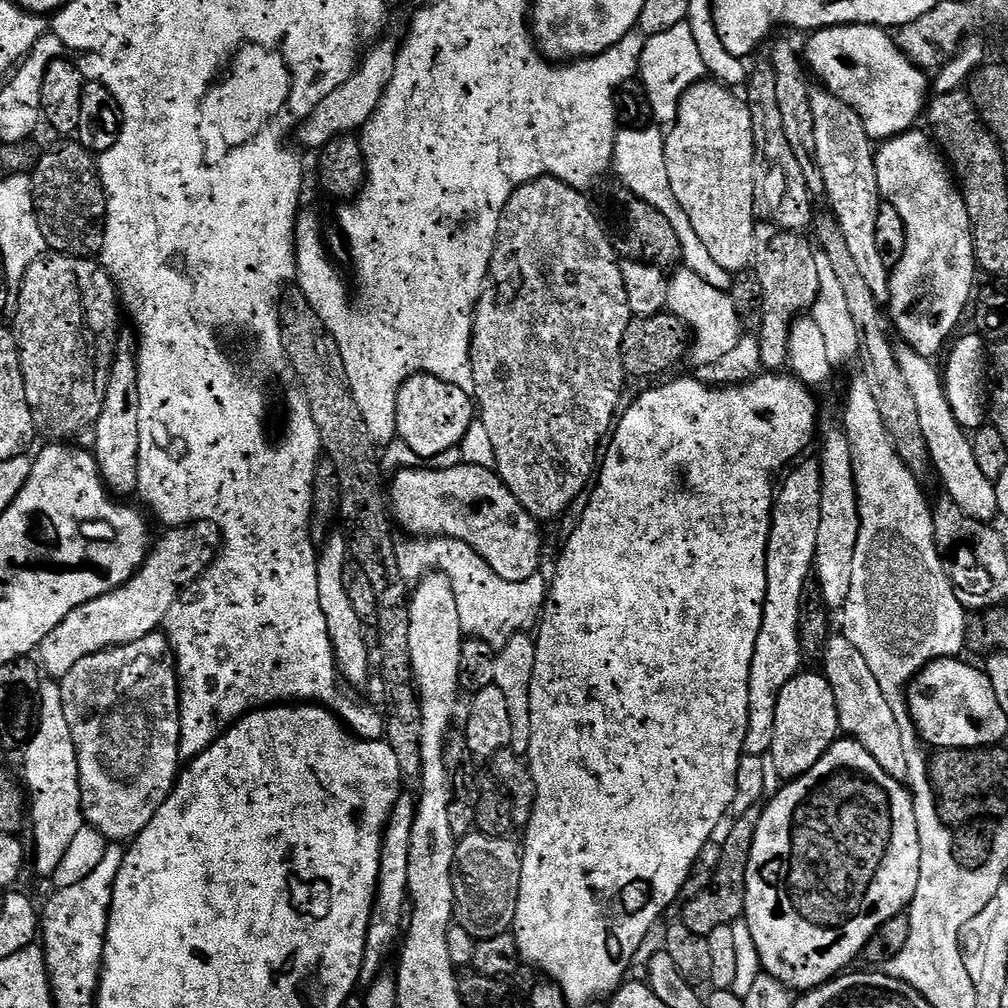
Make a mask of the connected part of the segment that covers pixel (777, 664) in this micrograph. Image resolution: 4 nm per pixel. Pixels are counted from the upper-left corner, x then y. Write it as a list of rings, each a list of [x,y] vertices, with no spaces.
[[[815,459],[807,460],[800,462],[805,464],[797,463],[783,477],[784,485],[781,488],[779,485],[772,506],[772,529],[768,539],[768,589],[762,630],[758,634],[754,662],[750,666],[750,718],[744,743],[745,753],[749,756],[767,757],[771,753],[778,694],[782,686],[786,686],[786,682],[797,676],[802,668],[798,610],[802,602],[804,585],[808,583],[814,572],[818,522],[822,518],[820,465]]]

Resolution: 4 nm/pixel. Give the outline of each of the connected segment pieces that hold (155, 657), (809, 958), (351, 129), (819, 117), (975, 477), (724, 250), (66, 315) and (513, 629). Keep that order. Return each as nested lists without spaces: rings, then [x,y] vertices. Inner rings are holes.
[[[159,631],[151,632],[146,638],[138,642],[123,644],[117,648],[107,648],[105,652],[90,654],[90,658],[82,658],[70,674],[66,674],[59,681],[62,694],[62,708],[69,722],[70,732],[73,734],[74,746],[77,750],[78,778],[81,788],[81,806],[83,808],[83,823],[89,828],[98,830],[109,842],[124,840],[131,842],[136,839],[146,826],[150,826],[150,818],[158,814],[158,810],[172,792],[172,786],[176,783],[176,777],[182,768],[182,757],[180,755],[180,678],[176,674],[176,655],[172,652],[172,645],[168,637]]]
[[[838,738],[818,758],[818,762],[806,774],[789,779],[788,784],[772,801],[763,805],[764,813],[759,813],[754,834],[753,849],[750,850],[749,866],[745,880],[745,906],[742,919],[749,924],[753,935],[754,946],[757,947],[760,967],[765,973],[778,982],[782,982],[789,990],[807,994],[814,988],[820,988],[829,980],[836,979],[845,971],[844,968],[852,959],[859,957],[864,951],[866,942],[890,918],[901,915],[911,905],[914,894],[918,890],[920,863],[922,862],[922,846],[918,842],[918,818],[914,818],[914,802],[911,791],[901,781],[896,780],[878,762],[874,762],[870,750],[851,738]]]
[[[384,40],[377,48],[368,52],[368,57],[359,61],[358,67],[352,77],[345,82],[334,94],[326,94],[322,102],[313,110],[294,133],[294,140],[304,148],[319,150],[324,148],[334,138],[351,136],[359,133],[364,123],[370,120],[380,107],[380,100],[387,92],[392,80],[396,76],[397,41]]]
[[[816,90],[812,93],[814,110],[814,130],[818,145],[818,166],[824,179],[822,191],[828,195],[831,215],[836,217],[842,234],[846,234],[846,243],[858,271],[881,302],[887,301],[890,269],[878,255],[878,245],[874,229],[878,222],[878,210],[882,203],[878,174],[876,173],[876,154],[874,141],[866,134],[862,118],[842,98],[827,90]]]
[[[907,346],[897,347],[896,357],[902,375],[905,376],[906,383],[909,384],[910,391],[914,394],[914,403],[918,406],[918,422],[922,422],[922,434],[926,438],[926,446],[928,447],[928,459],[934,472],[940,475],[945,490],[948,491],[945,492],[947,499],[954,501],[970,518],[985,522],[995,521],[998,516],[998,494],[995,483],[990,478],[986,478],[986,474],[982,474],[982,470],[978,470],[978,462],[974,458],[969,433],[958,422],[958,418],[954,418],[954,410],[950,410],[950,402],[946,398],[941,369],[935,368],[929,357],[920,356],[913,348]]]
[[[701,82],[694,85],[682,98],[680,109],[676,115],[676,123],[667,129],[664,149],[666,150],[666,174],[670,174],[670,190],[674,190],[674,198],[678,198],[678,206],[690,214],[690,223],[694,225],[694,231],[697,232],[698,238],[702,238],[702,243],[706,245],[706,250],[710,250],[714,262],[722,266],[722,270],[733,274],[743,273],[744,267],[753,263],[756,254],[756,225],[758,219],[755,212],[755,138],[754,123],[752,123],[752,114],[747,103],[735,96],[737,94],[731,87],[725,87],[719,82]]]
[[[52,254],[47,257],[47,259],[41,258],[36,260],[31,266],[30,270],[26,270],[24,275],[24,280],[20,283],[20,291],[14,300],[14,308],[16,304],[16,324],[14,323],[14,331],[16,333],[16,342],[20,349],[20,369],[22,370],[22,378],[24,379],[24,385],[26,386],[26,402],[30,406],[30,410],[34,414],[34,426],[36,427],[37,433],[41,437],[45,436],[45,441],[48,442],[68,442],[71,441],[71,436],[76,436],[79,434],[83,428],[91,429],[97,418],[102,414],[102,402],[106,402],[106,386],[108,385],[108,375],[112,369],[112,358],[116,354],[116,341],[118,339],[118,333],[121,331],[120,328],[120,316],[122,317],[122,308],[118,303],[118,289],[115,284],[112,283],[112,277],[108,275],[108,271],[104,269],[95,259],[89,258],[87,260],[79,260],[73,256],[61,256],[59,254]]]
[[[449,536],[407,539],[401,539],[396,545],[401,580],[418,582],[433,570],[441,572],[454,588],[454,598],[458,598],[458,618],[462,618],[462,630],[469,637],[498,650],[519,632],[537,627],[549,590],[543,575],[537,574],[522,582],[506,582],[498,578],[498,574],[494,574],[488,563],[466,542]]]

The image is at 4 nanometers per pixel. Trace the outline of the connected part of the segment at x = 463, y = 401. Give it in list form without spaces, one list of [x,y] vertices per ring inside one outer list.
[[[412,376],[399,390],[396,411],[397,437],[416,456],[431,458],[457,447],[474,419],[474,400],[450,382],[433,376]]]

